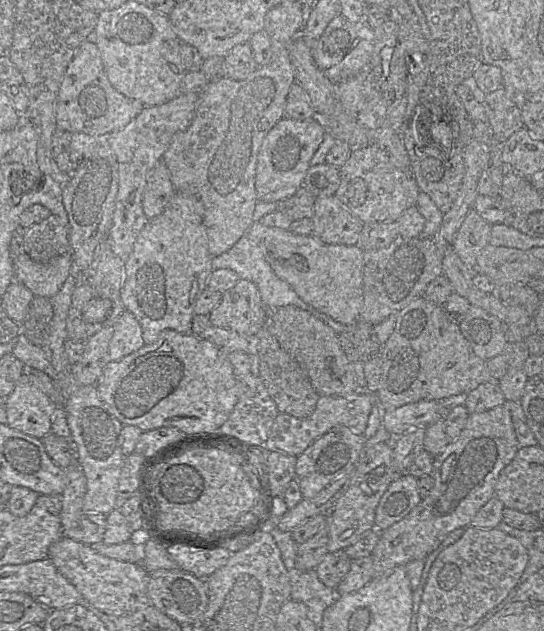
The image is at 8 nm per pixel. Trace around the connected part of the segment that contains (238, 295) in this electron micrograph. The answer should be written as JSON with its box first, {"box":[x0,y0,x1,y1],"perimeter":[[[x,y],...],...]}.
{"box":[209,278,268,337],"perimeter":[[[240,278],[232,288],[222,293],[222,299],[209,314],[209,319],[213,326],[252,337],[265,325],[268,314],[257,286]]]}

